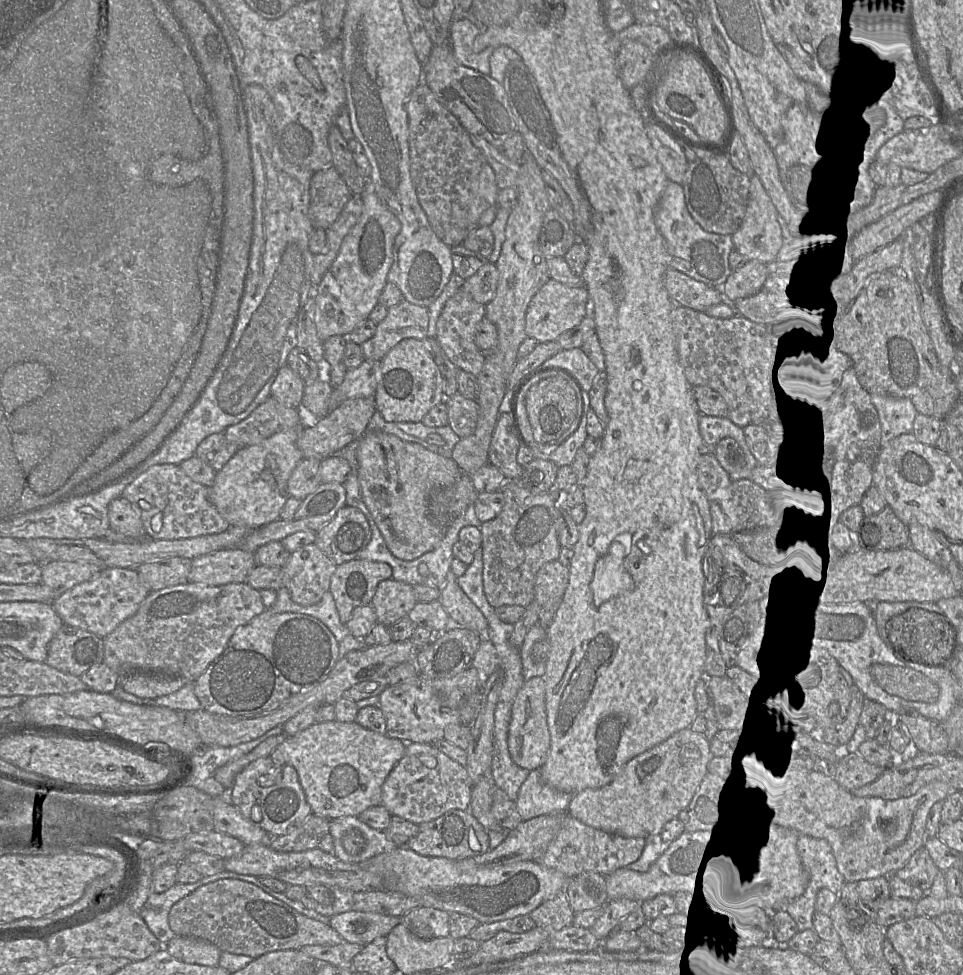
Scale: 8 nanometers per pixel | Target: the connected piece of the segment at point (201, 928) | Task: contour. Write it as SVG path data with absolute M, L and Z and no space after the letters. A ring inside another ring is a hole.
M236 879L217 880L186 895L171 907L168 923L176 936L202 939L216 945L221 952L253 959L279 950L344 942L330 925L304 916L250 882Z

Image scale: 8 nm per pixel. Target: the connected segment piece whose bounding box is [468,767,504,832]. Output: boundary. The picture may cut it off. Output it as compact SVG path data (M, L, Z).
M492 767L487 770L479 782L472 785L470 813L487 831L504 831L490 813L492 806L491 789L493 786Z

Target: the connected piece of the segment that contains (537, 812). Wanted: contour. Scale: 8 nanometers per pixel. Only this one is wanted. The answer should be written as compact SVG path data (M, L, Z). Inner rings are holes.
M540 770L530 771L516 799L516 808L523 821L549 814L565 814L574 796L546 784Z

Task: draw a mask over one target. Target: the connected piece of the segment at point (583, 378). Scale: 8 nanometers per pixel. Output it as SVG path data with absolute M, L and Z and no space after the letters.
M581 348L561 350L555 356L546 360L539 366L541 369L560 368L568 372L580 385L581 389L587 392L591 389L594 380L602 374L593 362L587 357Z

